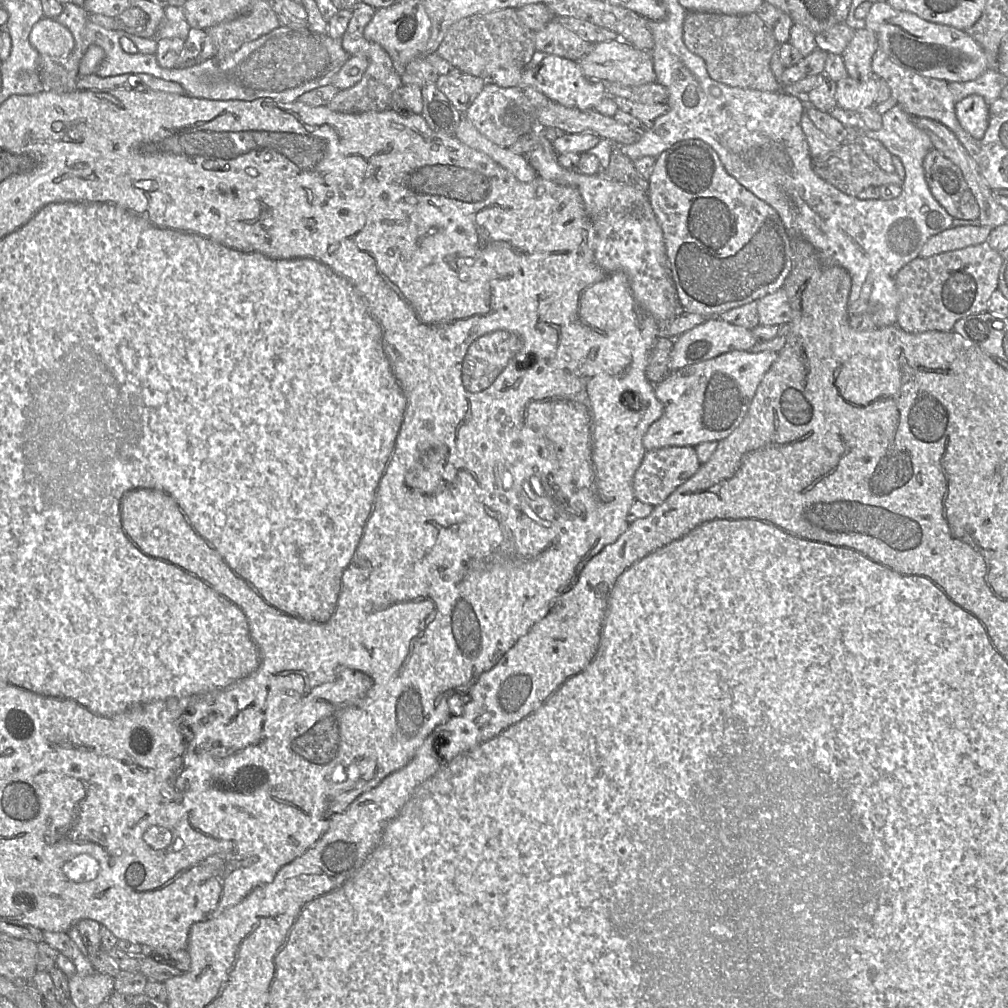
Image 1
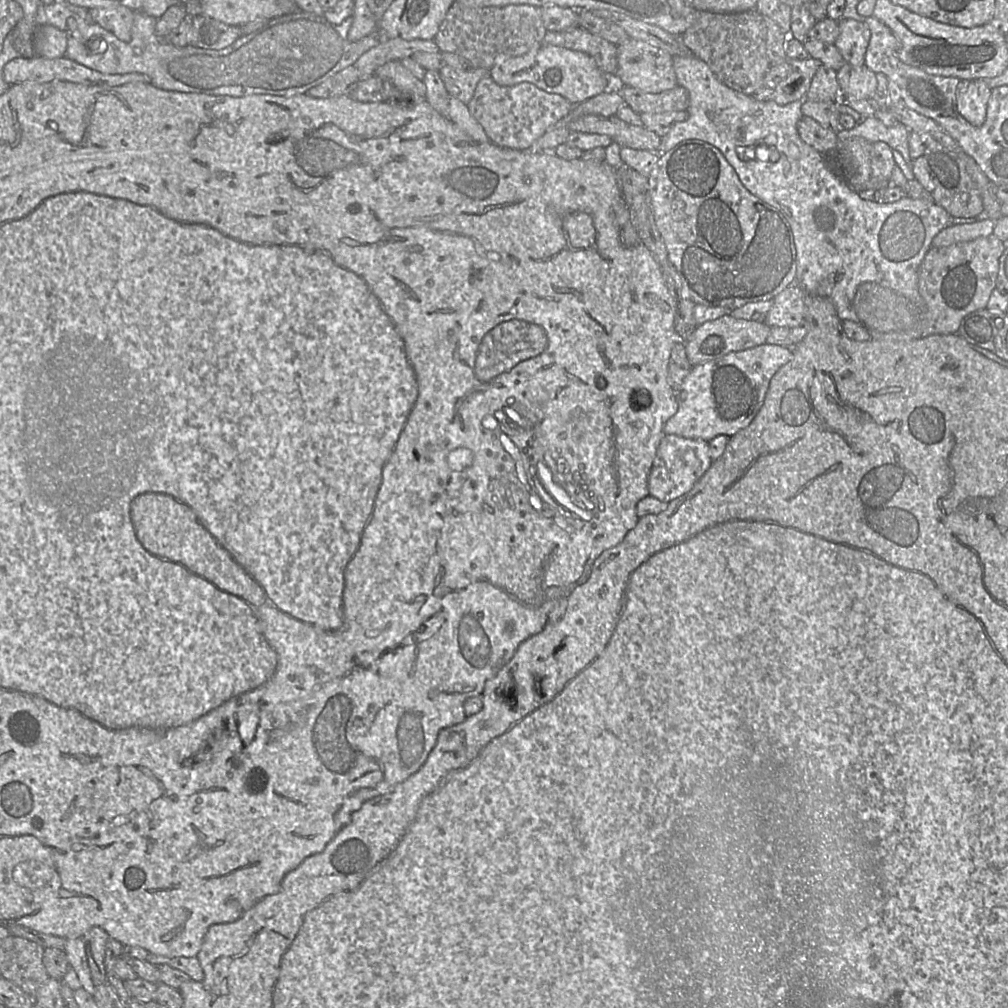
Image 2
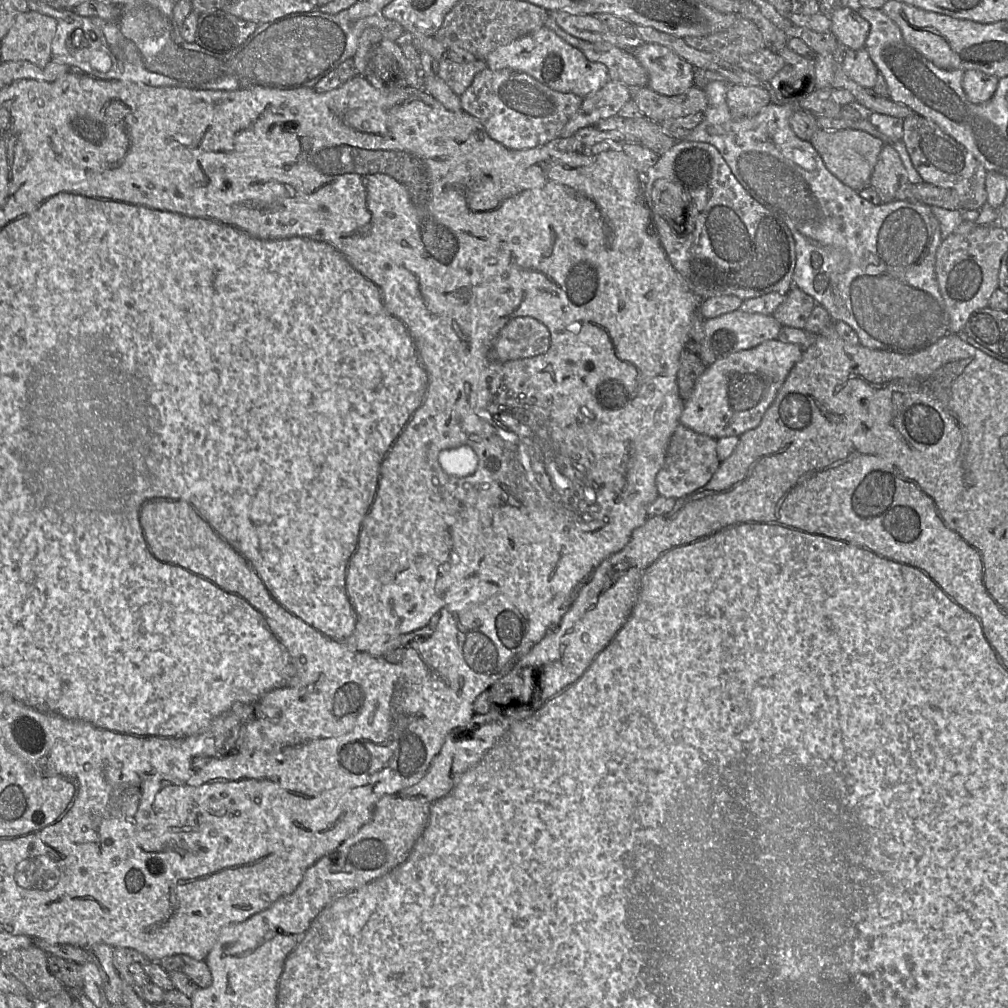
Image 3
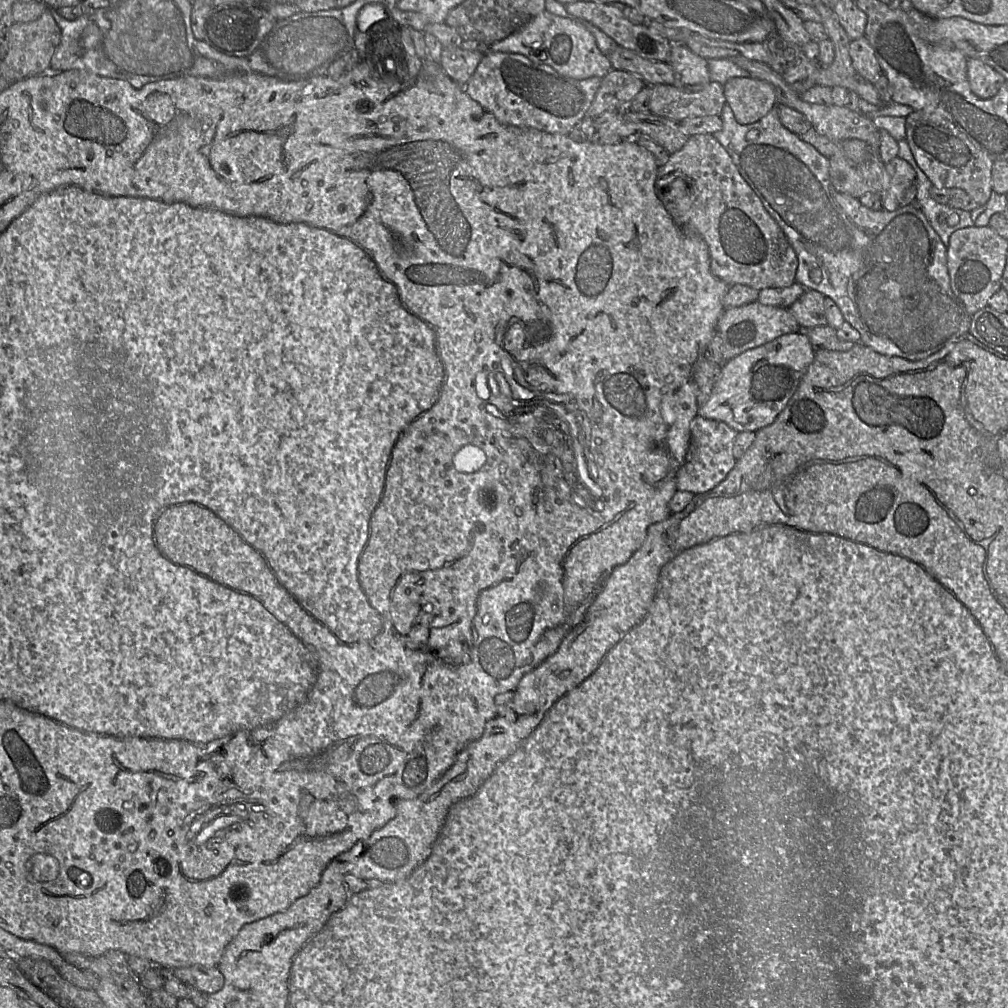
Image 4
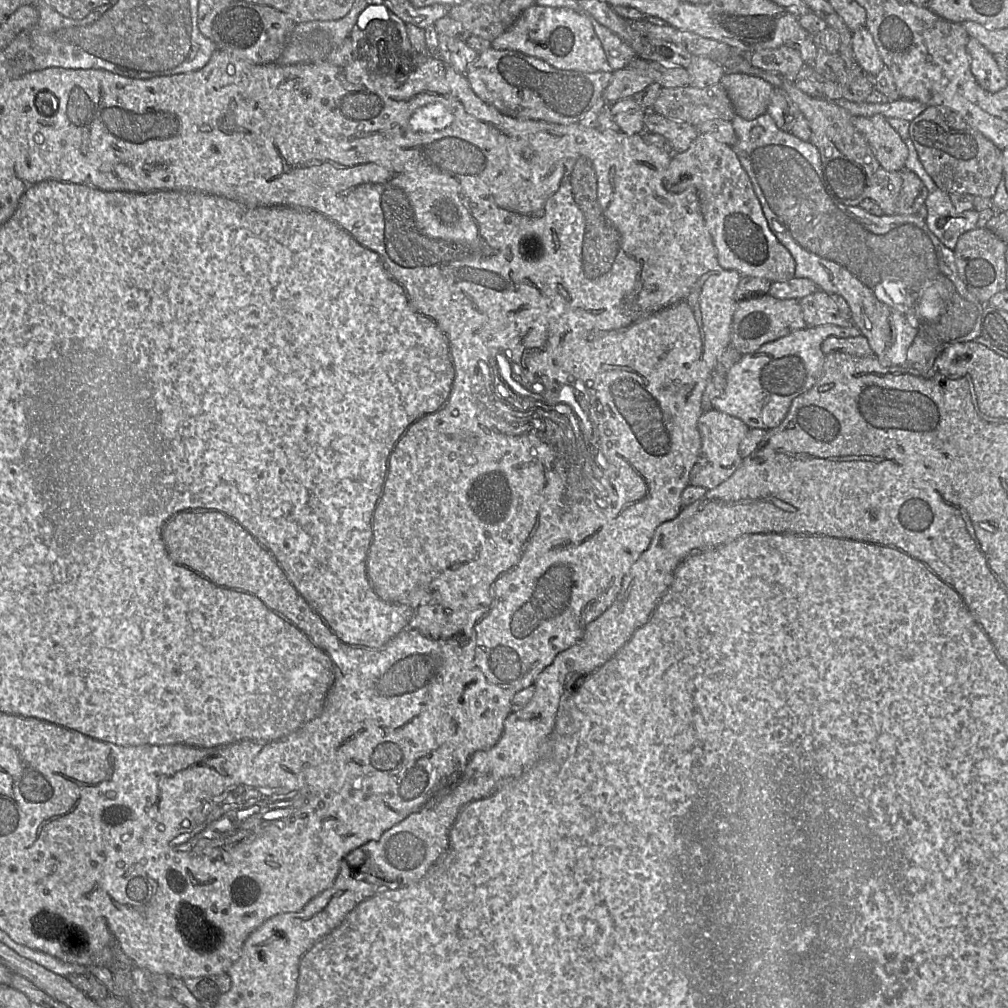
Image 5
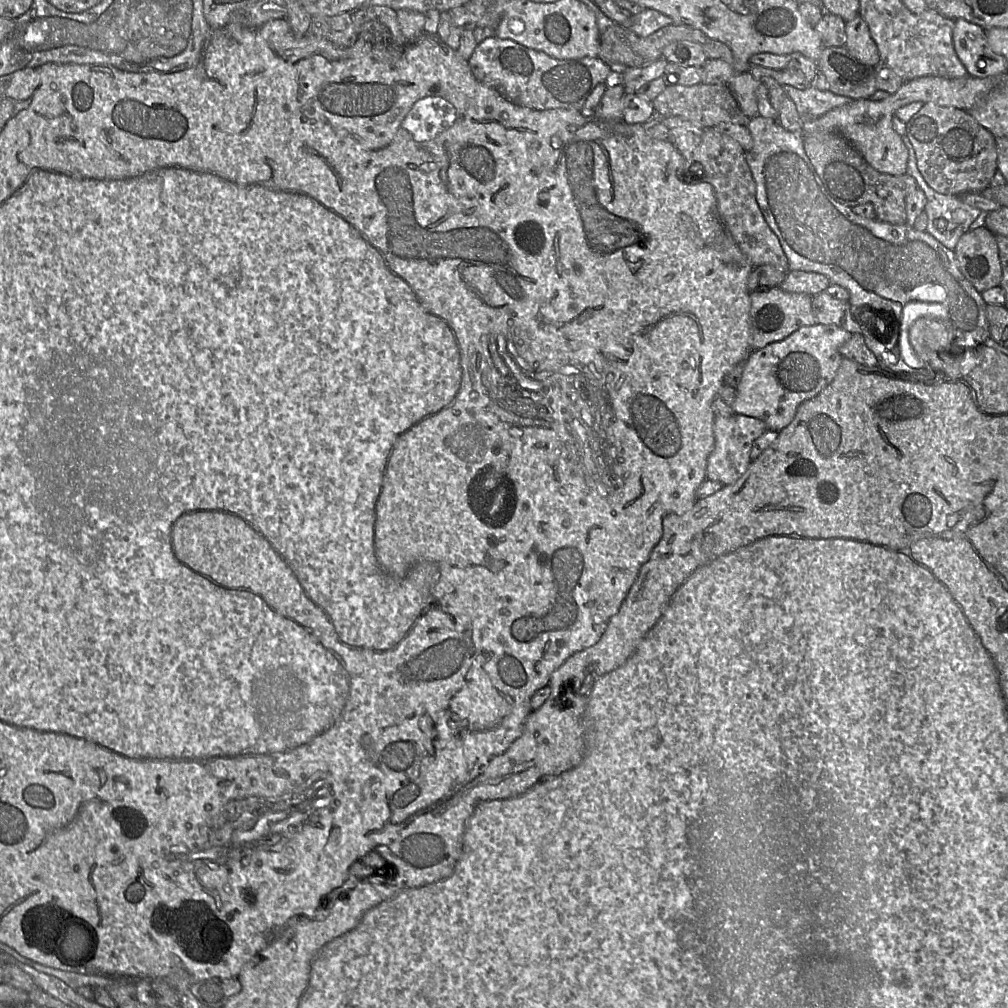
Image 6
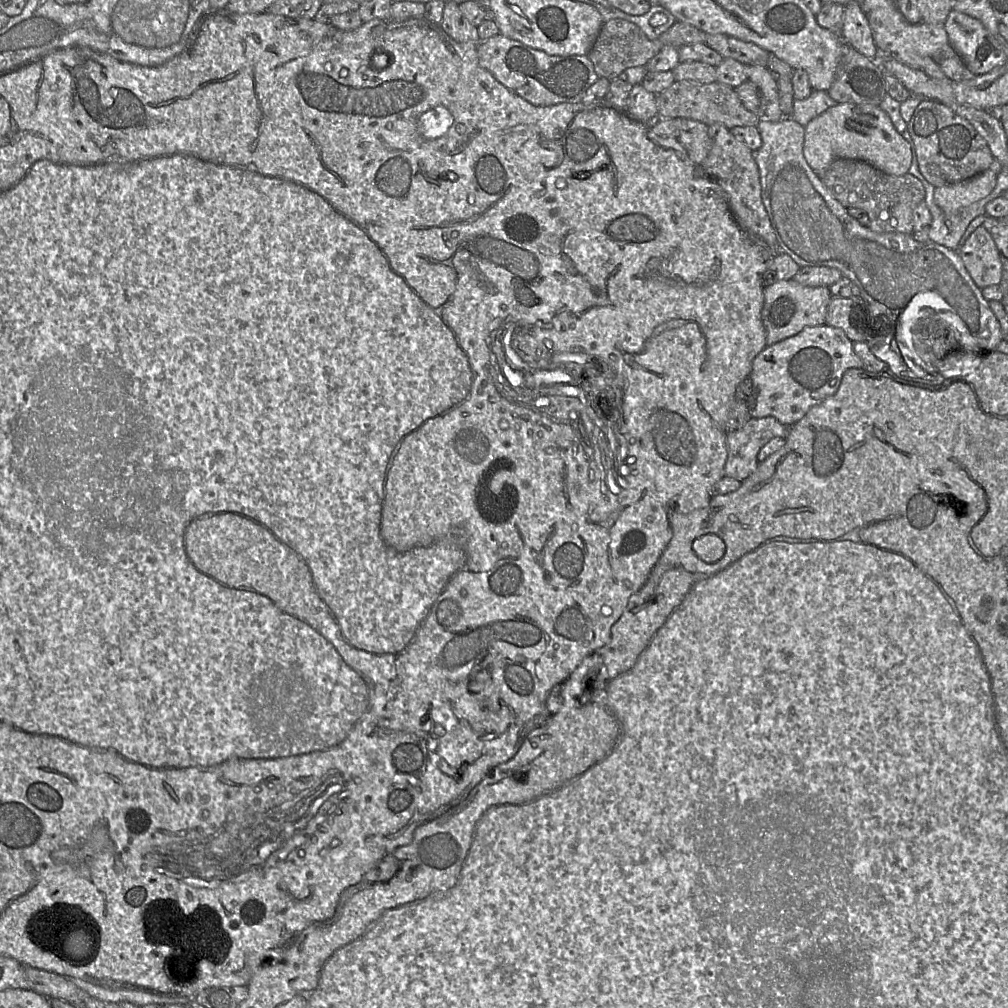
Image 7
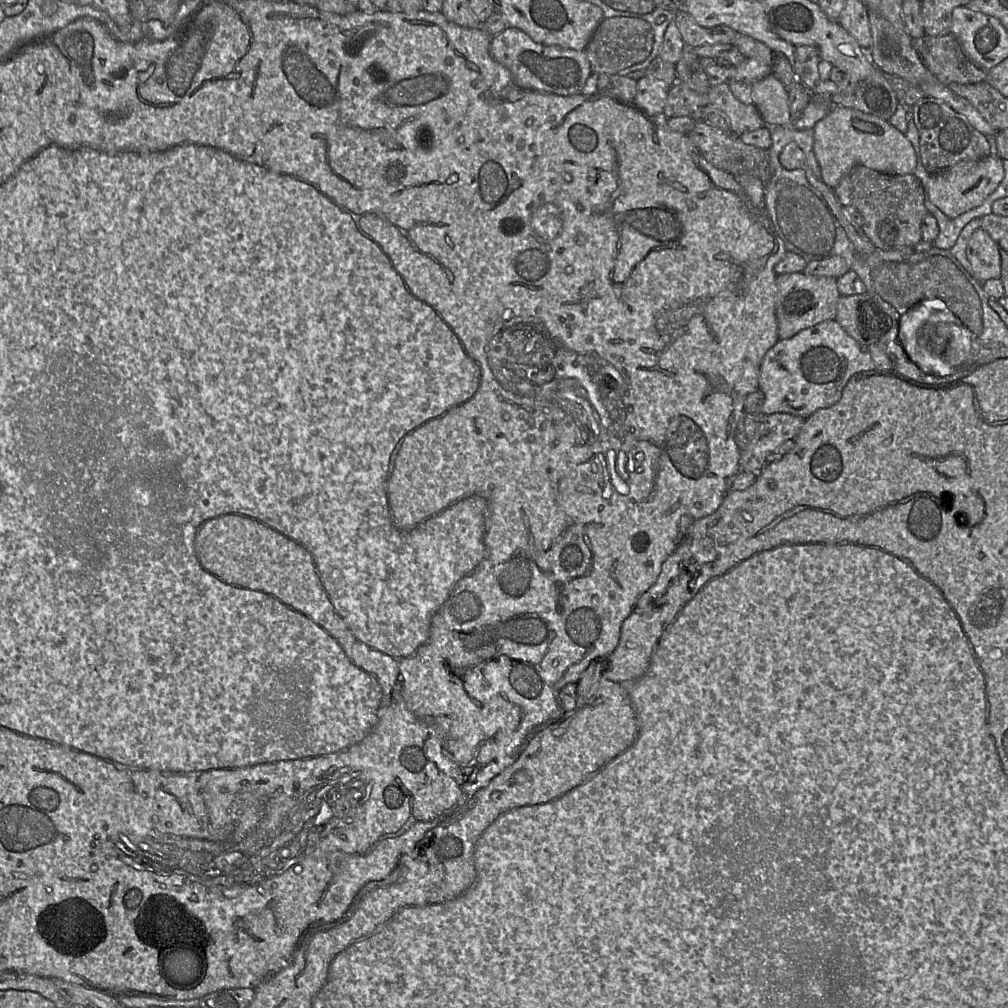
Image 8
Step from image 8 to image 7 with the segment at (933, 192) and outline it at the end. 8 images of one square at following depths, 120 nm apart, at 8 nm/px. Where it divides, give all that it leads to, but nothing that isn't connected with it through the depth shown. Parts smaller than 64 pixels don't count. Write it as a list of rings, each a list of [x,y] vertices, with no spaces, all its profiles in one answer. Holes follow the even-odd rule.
[[[989,168],[967,180],[935,187],[934,201],[945,214],[953,214],[988,196],[996,186],[997,173]]]

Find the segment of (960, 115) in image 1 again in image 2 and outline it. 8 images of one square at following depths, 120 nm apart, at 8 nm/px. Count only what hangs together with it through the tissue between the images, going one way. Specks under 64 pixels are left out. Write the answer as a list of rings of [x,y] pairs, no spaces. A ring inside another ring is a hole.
[[[983,79],[961,80],[957,89],[958,112],[973,126],[983,125],[991,94]]]

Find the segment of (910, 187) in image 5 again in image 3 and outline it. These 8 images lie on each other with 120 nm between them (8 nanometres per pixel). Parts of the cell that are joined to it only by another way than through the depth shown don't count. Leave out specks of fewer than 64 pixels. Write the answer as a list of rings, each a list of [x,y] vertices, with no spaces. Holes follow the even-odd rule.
[[[885,144],[873,170],[870,186],[879,195],[882,203],[894,200],[899,187],[908,182],[907,171],[892,144]]]

